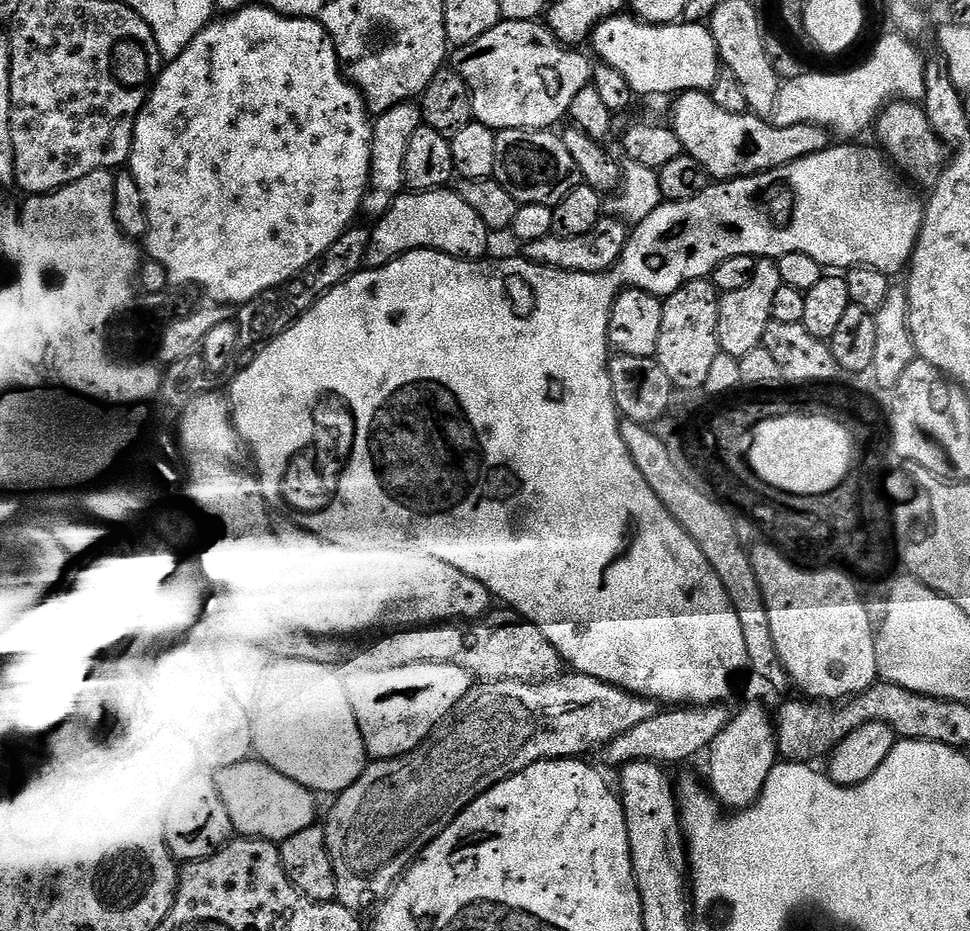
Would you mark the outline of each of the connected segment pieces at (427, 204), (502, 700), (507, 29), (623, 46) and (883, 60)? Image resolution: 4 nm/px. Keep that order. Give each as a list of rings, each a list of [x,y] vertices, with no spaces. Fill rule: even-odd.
[[[412,190],[397,198],[387,212],[375,221],[368,251],[368,264],[388,264],[415,248],[433,248],[435,252],[445,252],[458,257],[459,260],[478,260],[489,255],[488,239],[490,233],[486,222],[478,218],[478,213],[462,199],[459,191]]]
[[[566,674],[559,680],[547,680],[545,684],[527,684],[517,680],[477,683],[459,706],[454,709],[452,715],[419,748],[410,754],[399,756],[393,760],[377,760],[369,763],[365,767],[364,773],[346,791],[335,797],[336,805],[332,808],[332,817],[329,818],[328,824],[323,825],[323,830],[326,834],[328,853],[334,864],[336,900],[350,912],[365,914],[364,912],[370,911],[369,913],[371,913],[373,909],[383,904],[384,899],[392,893],[392,889],[400,883],[404,873],[420,857],[420,853],[425,852],[438,838],[438,834],[442,834],[442,830],[446,830],[450,826],[450,822],[454,822],[454,818],[458,818],[458,814],[462,814],[462,810],[466,810],[466,806],[474,803],[479,796],[486,794],[506,778],[526,770],[526,766],[534,766],[540,760],[570,760],[587,757],[587,752],[592,752],[595,748],[596,751],[603,749],[604,745],[610,743],[611,740],[618,738],[620,734],[626,734],[634,726],[639,726],[642,722],[654,718],[657,713],[658,708],[653,701],[641,700],[639,696],[634,696],[631,692],[621,688],[615,688],[613,684],[607,684],[596,678],[579,674]]]
[[[501,19],[500,24],[494,26],[494,30],[486,30],[482,38],[474,38],[474,42],[456,48],[454,60],[455,56],[455,70],[462,74],[472,95],[475,123],[491,128],[497,134],[523,128],[535,132],[555,129],[555,124],[568,116],[570,102],[574,102],[578,90],[592,84],[593,61],[588,61],[575,47],[561,44],[544,22]]]
[[[621,14],[618,16],[611,16],[609,20],[603,20],[595,30],[593,30],[590,37],[590,45],[594,51],[600,55],[599,59],[605,64],[609,64],[614,70],[618,70],[618,74],[622,74],[626,78],[626,82],[630,82],[633,93],[637,97],[640,96],[668,96],[679,94],[682,92],[708,92],[716,85],[716,80],[719,78],[722,71],[722,61],[720,59],[720,51],[714,38],[712,37],[711,27],[704,22],[677,22],[674,24],[646,24],[643,20],[637,20],[631,14]]]
[[[895,35],[882,37],[872,57],[849,72],[827,76],[824,72],[809,71],[793,80],[783,81],[774,113],[776,127],[818,124],[835,135],[837,132],[840,138],[856,138],[859,132],[873,127],[876,117],[889,104],[897,100],[923,101],[925,57],[920,57],[919,50],[908,41],[911,39],[907,35]]]

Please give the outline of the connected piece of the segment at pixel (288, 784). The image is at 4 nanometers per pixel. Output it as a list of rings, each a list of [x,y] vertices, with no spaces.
[[[249,758],[243,764],[219,773],[218,787],[226,810],[230,810],[232,831],[237,837],[282,842],[317,823],[317,797],[309,788],[286,778],[286,774],[278,774],[278,770],[260,763],[259,759]]]

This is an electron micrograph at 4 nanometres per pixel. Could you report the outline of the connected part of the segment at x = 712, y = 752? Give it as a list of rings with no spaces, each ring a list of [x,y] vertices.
[[[760,704],[746,705],[737,716],[735,713],[729,719],[728,725],[722,730],[722,734],[718,734],[718,738],[714,738],[714,742],[706,749],[707,756],[709,780],[707,780],[707,783],[710,785],[710,791],[717,801],[725,809],[732,808],[728,810],[751,808],[755,804],[756,799],[762,794],[762,790],[766,786],[766,778],[770,778],[770,774],[778,762],[776,726],[773,713],[771,711],[768,713]]]

